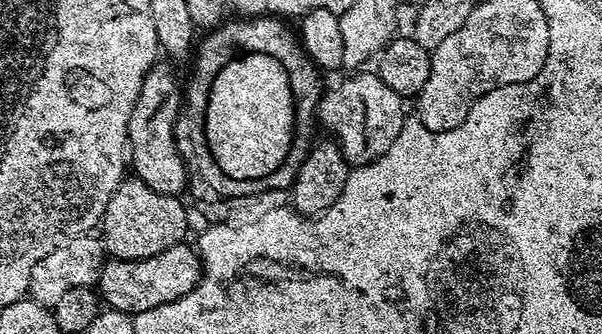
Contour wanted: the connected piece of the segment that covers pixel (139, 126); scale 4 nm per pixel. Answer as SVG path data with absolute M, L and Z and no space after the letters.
M161 63L146 72L140 93L126 124L125 144L128 146L128 165L134 168L137 180L160 195L178 197L186 185L188 170L182 162L174 138L174 121L178 118L180 85Z

